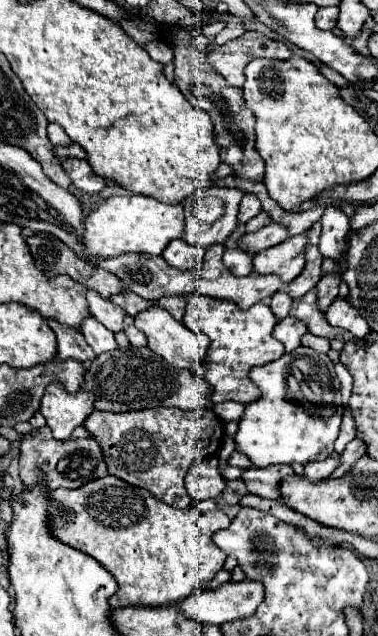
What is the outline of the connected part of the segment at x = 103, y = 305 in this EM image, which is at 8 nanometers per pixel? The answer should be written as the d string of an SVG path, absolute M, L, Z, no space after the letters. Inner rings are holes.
M89 291L87 293L87 301L89 301L89 311L91 315L103 323L109 331L117 333L123 331L123 319L127 313L123 313L123 309L119 309L119 305L113 305L111 301L105 301L99 297L99 293Z

